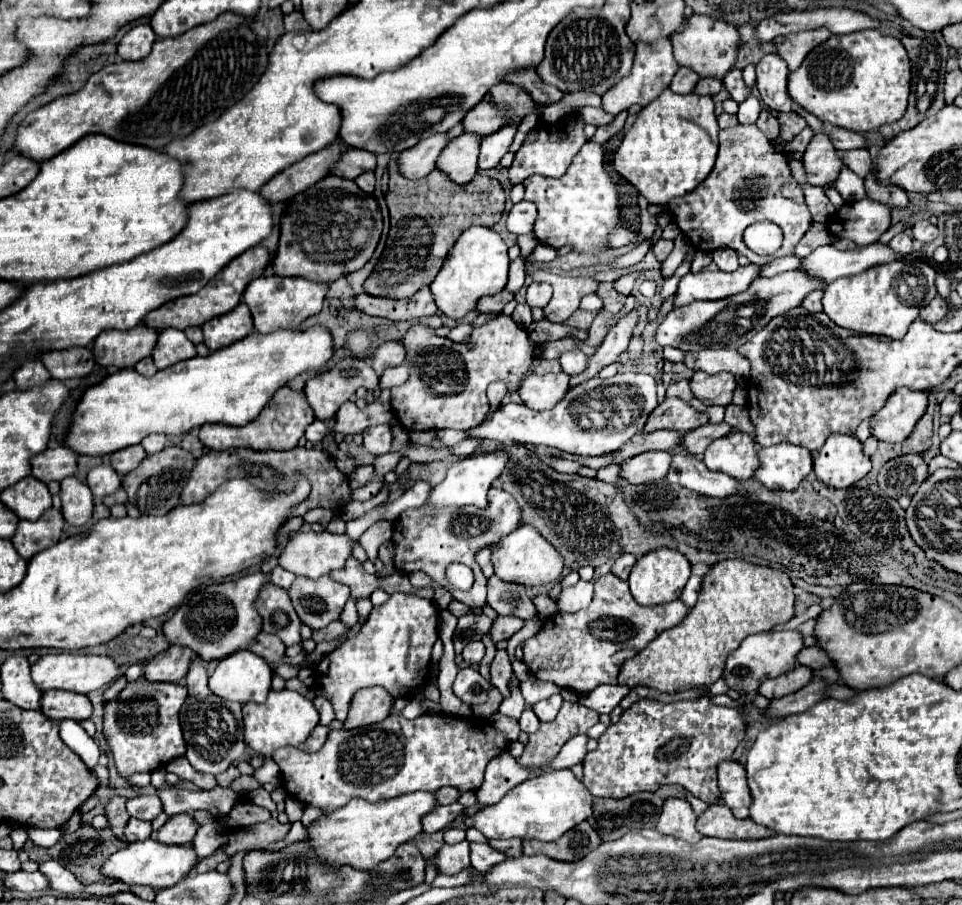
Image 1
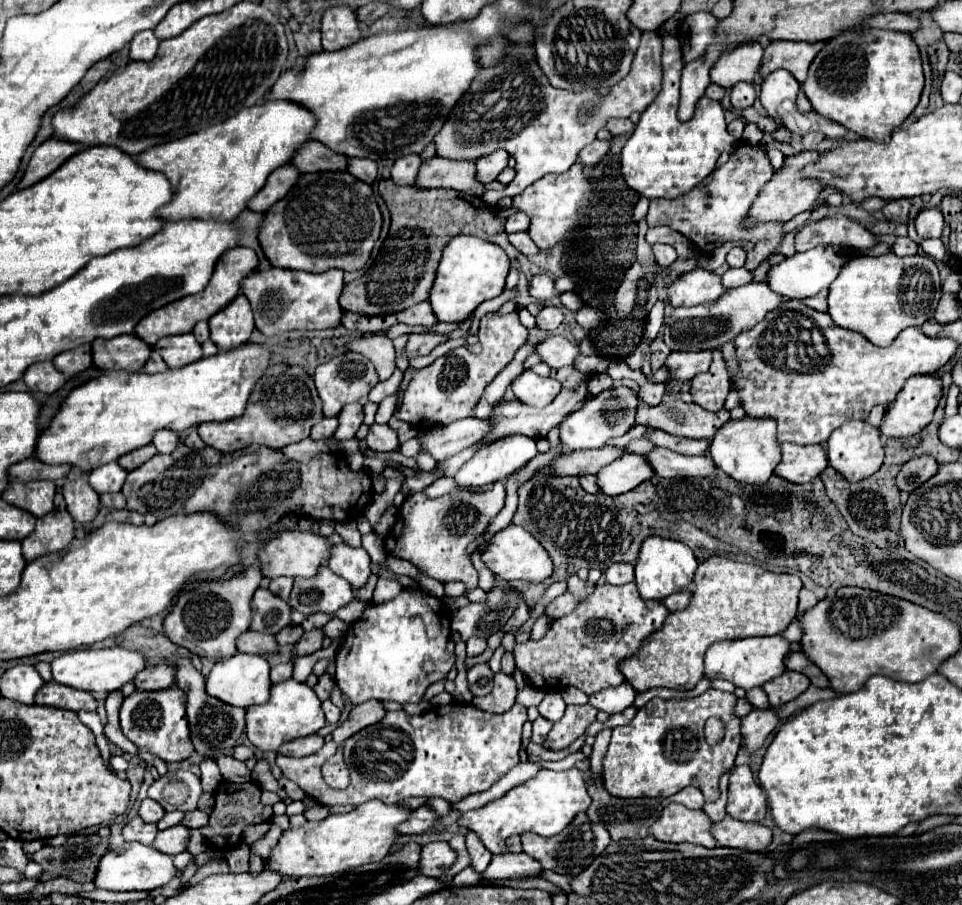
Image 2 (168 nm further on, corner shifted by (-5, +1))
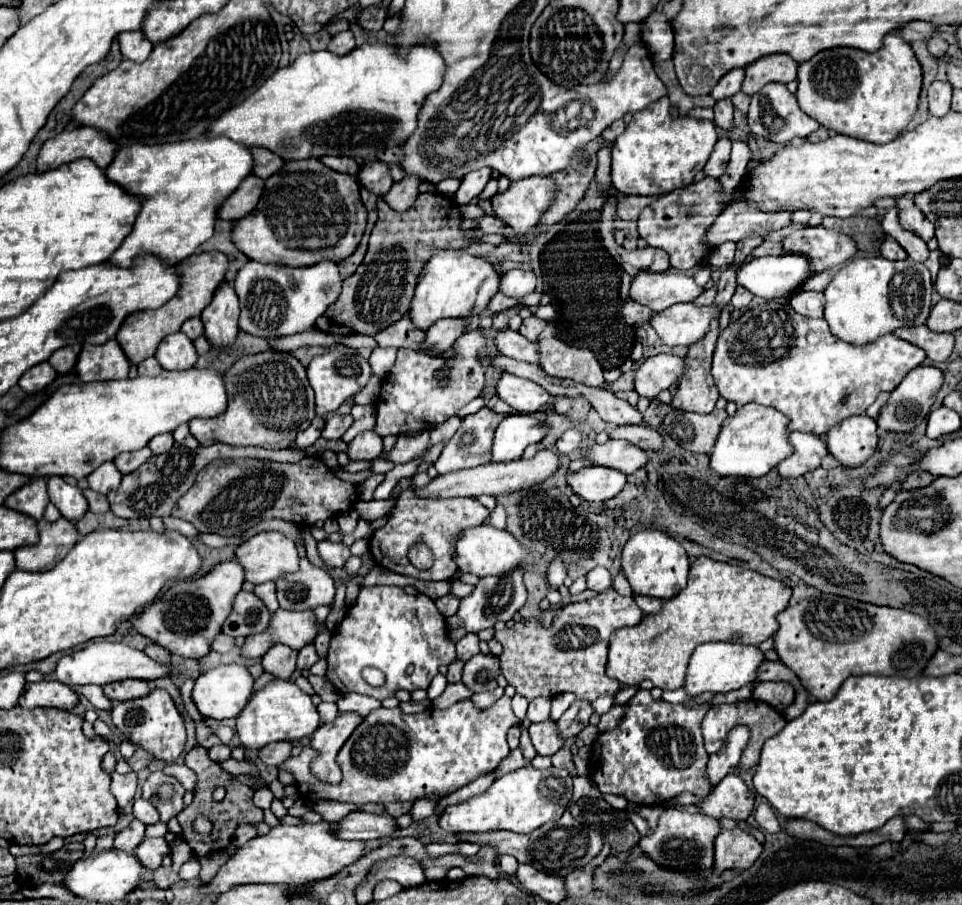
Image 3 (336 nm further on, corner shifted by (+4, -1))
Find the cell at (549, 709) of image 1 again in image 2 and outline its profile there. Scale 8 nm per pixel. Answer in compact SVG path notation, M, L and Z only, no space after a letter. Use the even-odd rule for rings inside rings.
M547 692L543 702L537 706L539 708L539 714L551 722L557 722L563 718L563 712L565 712L565 702L561 698L559 692Z

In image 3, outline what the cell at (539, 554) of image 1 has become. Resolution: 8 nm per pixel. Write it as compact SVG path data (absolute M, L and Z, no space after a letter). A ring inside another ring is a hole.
M480 524L480 526L462 530L454 538L454 562L458 564L460 572L490 576L490 574L510 572L510 568L516 568L516 566L526 568L532 562L532 556L528 554L528 550L522 548L522 544L518 544L518 540L514 540L514 536L510 536L508 530L498 530L492 524Z

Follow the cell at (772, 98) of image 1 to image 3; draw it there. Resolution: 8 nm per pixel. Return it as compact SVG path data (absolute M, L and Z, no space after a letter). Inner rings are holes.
M766 84L766 88L762 88L762 92L752 96L750 102L750 112L748 112L748 126L750 132L756 136L762 136L770 142L778 142L778 144L786 144L794 138L808 138L814 130L820 128L820 124L806 116L796 102L796 96L788 92L788 88L784 84Z

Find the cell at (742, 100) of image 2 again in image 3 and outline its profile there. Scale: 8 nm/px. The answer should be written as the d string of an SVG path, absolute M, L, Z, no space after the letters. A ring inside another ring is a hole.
M728 98L716 102L716 106L714 106L714 124L722 130L732 130L734 128L732 112L734 112L734 108L732 108L732 102Z

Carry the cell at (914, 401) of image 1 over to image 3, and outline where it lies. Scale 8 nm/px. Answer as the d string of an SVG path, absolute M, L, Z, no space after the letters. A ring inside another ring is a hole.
M918 366L910 370L906 378L902 380L902 384L896 390L892 390L890 400L882 406L878 420L876 420L878 428L892 430L892 432L910 432L912 428L916 428L922 420L926 420L930 406L934 404L936 394L942 388L942 384L944 384L944 374L936 366Z

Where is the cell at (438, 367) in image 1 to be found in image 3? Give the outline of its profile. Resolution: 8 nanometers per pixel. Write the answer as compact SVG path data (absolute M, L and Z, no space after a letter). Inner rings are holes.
M478 330L462 334L456 344L456 358L428 356L408 348L398 350L396 364L382 380L382 390L376 398L376 426L380 436L406 434L432 430L434 426L446 422L464 404L474 400L484 388L484 366L488 362L486 340Z

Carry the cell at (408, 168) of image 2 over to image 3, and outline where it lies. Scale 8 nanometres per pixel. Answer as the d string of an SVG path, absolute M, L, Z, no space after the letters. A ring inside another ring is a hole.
M368 162L364 166L360 166L356 180L370 192L384 196L390 186L392 186L392 178L390 178L390 170L384 162Z

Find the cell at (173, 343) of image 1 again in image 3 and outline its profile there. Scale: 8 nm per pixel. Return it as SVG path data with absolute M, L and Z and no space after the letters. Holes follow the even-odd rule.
M174 332L160 342L156 360L164 370L188 370L196 364L198 352L184 332Z

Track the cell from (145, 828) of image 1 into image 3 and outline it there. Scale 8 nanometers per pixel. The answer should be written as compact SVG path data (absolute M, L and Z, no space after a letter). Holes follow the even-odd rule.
M132 820L132 824L130 824L126 830L122 830L122 832L116 834L116 838L114 838L114 848L132 854L132 852L136 850L136 846L144 840L144 828L146 828L146 826L144 826L142 822Z

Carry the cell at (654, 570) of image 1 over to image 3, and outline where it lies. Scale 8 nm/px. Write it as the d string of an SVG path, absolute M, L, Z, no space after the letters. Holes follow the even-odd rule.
M640 530L626 542L622 550L622 570L632 586L634 594L654 596L660 600L670 600L680 594L688 584L690 562L678 540L660 530Z

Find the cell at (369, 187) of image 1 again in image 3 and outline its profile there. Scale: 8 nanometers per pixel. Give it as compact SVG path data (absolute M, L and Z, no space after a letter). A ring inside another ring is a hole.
M322 156L320 158L328 168L336 170L336 172L342 172L342 174L350 174L350 176L356 176L358 174L358 164L348 158L348 156Z

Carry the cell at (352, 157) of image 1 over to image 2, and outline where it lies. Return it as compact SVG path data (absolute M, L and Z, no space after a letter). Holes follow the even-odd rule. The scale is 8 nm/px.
M311 140L299 154L295 154L295 160L291 160L301 172L347 172L349 158L345 154L333 152L321 142Z

